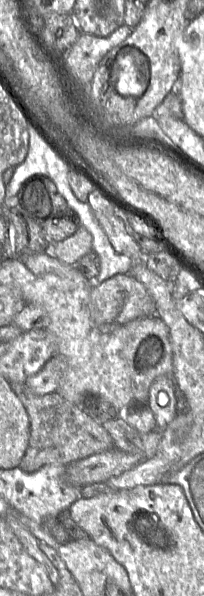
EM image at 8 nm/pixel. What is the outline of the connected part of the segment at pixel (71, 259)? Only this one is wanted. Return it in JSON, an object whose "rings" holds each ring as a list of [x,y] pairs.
{"rings":[[[80,225],[72,236],[50,244],[52,256],[67,265],[76,265],[81,257],[92,251],[92,235]]]}

